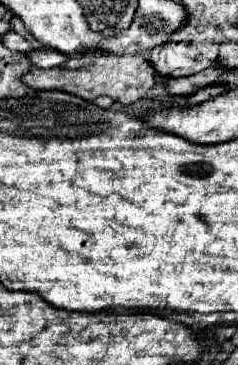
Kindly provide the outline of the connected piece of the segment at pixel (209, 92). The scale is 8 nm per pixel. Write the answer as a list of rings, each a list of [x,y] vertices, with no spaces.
[[[206,86],[206,88],[198,90],[196,94],[192,94],[192,96],[188,98],[188,106],[198,104],[198,102],[204,102],[204,100],[210,100],[210,98],[214,98],[214,96],[218,96],[218,86],[216,86],[216,88],[214,88],[214,86]]]

